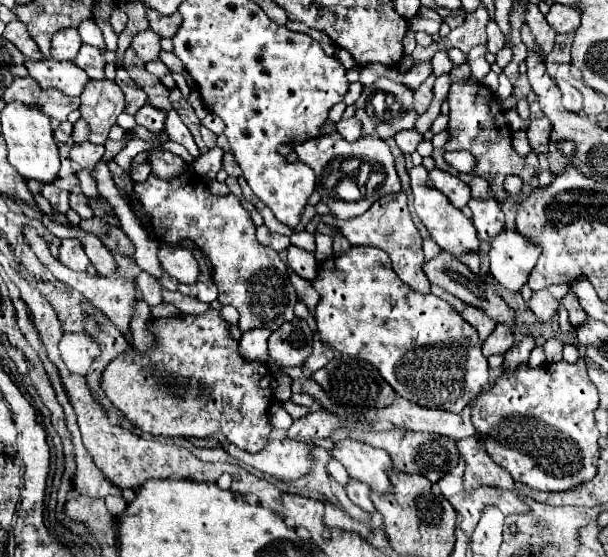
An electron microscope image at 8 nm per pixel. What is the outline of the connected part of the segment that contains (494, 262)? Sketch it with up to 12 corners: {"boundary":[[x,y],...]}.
{"boundary":[[503,230],[491,244],[491,276],[521,292],[539,246]]}

